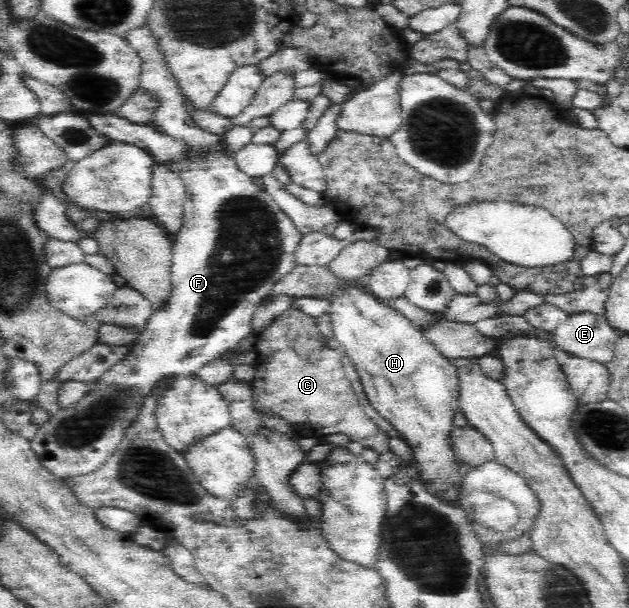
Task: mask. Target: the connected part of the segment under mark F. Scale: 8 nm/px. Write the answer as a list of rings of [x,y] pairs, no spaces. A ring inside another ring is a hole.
[[[148,27],[129,32],[125,38],[144,61],[140,87],[159,93],[164,102],[158,116],[158,124],[154,126],[159,126],[159,131],[195,145],[193,162],[187,168],[178,170],[171,166],[171,169],[182,176],[187,188],[182,223],[173,235],[173,300],[167,306],[167,310],[152,314],[139,342],[130,348],[123,360],[114,364],[113,368],[99,379],[103,383],[119,383],[129,389],[142,388],[149,396],[152,386],[158,380],[169,375],[192,378],[218,354],[232,351],[241,340],[252,333],[252,318],[256,306],[263,297],[273,292],[279,280],[290,275],[299,264],[297,252],[304,234],[297,228],[295,221],[279,207],[273,196],[253,184],[253,180],[236,167],[233,158],[222,154],[222,150],[216,146],[219,136],[201,130],[189,119],[183,107],[181,93],[178,92],[178,82],[165,71],[163,56],[159,55],[159,49],[156,48]]]

